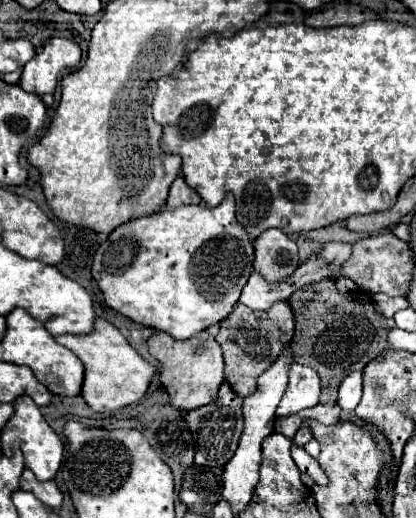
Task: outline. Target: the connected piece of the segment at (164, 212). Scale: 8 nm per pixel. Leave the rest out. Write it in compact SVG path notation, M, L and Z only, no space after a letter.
M226 193L218 207L208 207L202 203L184 205L178 209L162 207L156 213L134 217L116 227L108 239L100 243L92 263L92 277L102 289L108 307L136 323L166 331L176 339L190 339L230 315L252 271L254 241L236 221L236 203L232 193Z

